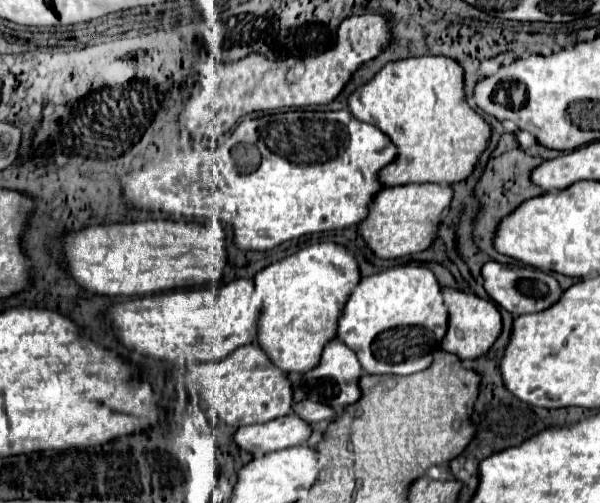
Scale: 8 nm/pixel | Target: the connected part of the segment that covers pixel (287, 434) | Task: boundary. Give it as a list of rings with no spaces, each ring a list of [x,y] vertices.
[[[287,415],[273,419],[269,423],[241,427],[233,439],[241,449],[249,453],[255,453],[257,449],[257,455],[263,455],[301,445],[311,437],[311,433],[313,433],[311,423],[303,421],[299,415]]]

